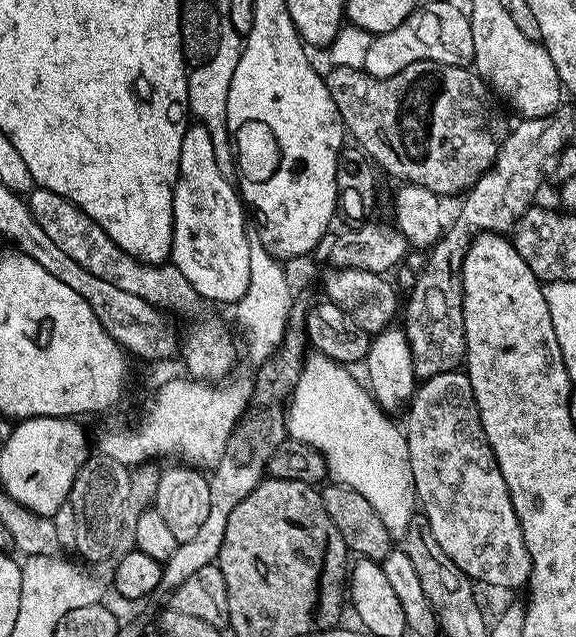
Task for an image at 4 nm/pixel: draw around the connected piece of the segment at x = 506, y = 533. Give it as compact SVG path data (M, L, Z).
M458 370L425 379L423 384L416 386L406 413L405 434L413 465L417 503L445 557L449 557L449 561L453 561L453 565L457 565L457 569L465 572L476 584L526 588L531 575L529 549L525 549L525 537L517 521L505 477L501 477L501 469L485 437L477 401L473 397L473 385L467 374Z

